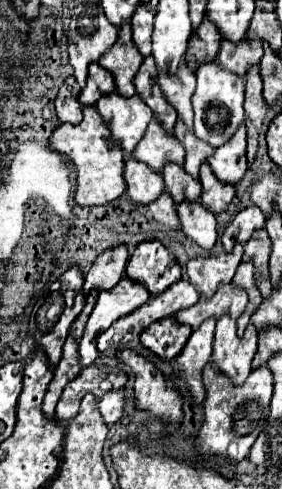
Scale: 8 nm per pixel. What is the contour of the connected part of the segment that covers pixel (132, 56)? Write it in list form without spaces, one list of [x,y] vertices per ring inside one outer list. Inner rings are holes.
[[[121,23],[117,43],[109,51],[105,51],[105,55],[101,55],[99,65],[113,73],[117,91],[123,97],[133,97],[135,95],[133,79],[135,79],[135,73],[139,71],[141,63],[143,63],[143,55],[133,45],[131,25],[129,23]]]

